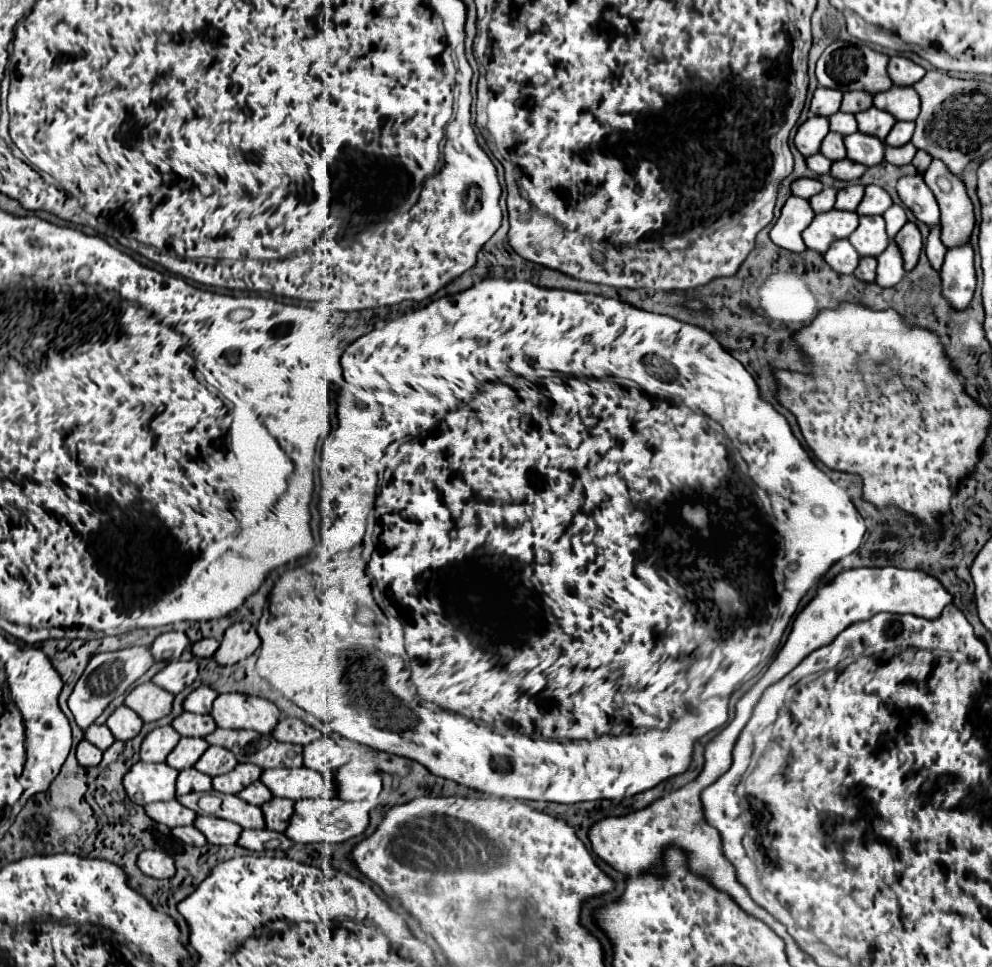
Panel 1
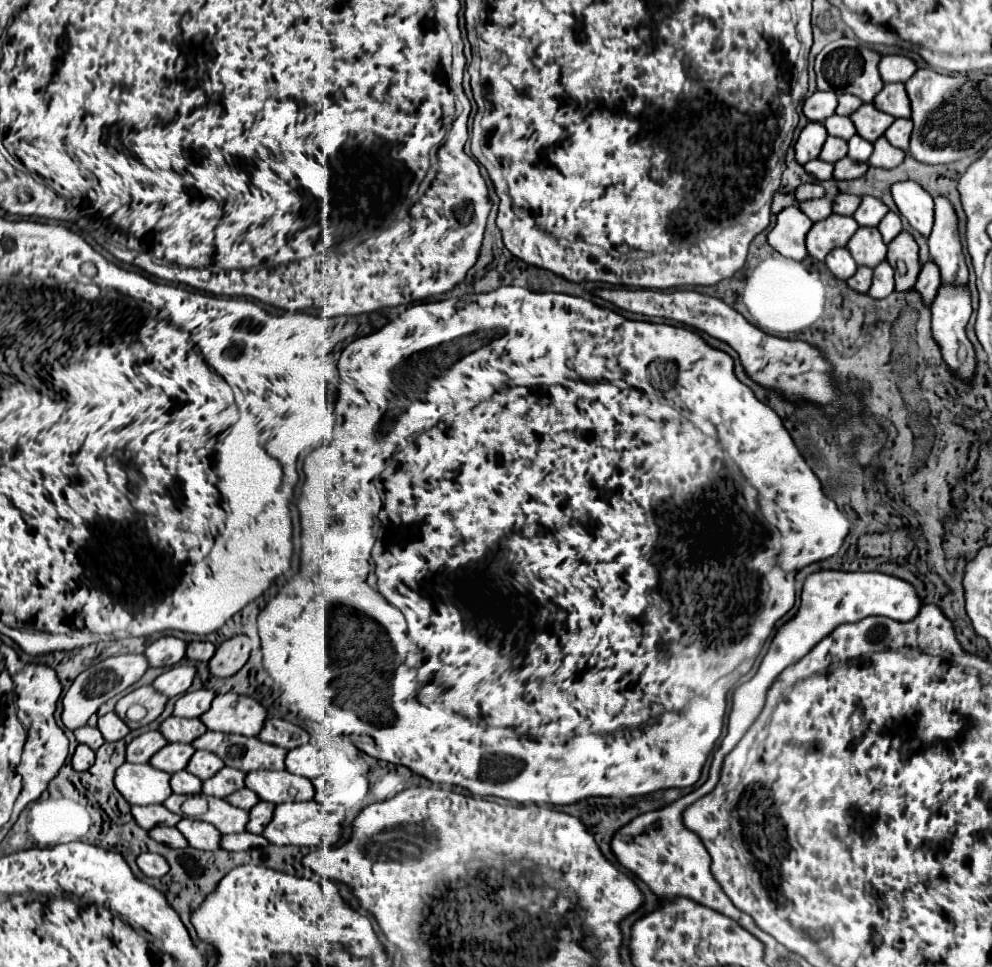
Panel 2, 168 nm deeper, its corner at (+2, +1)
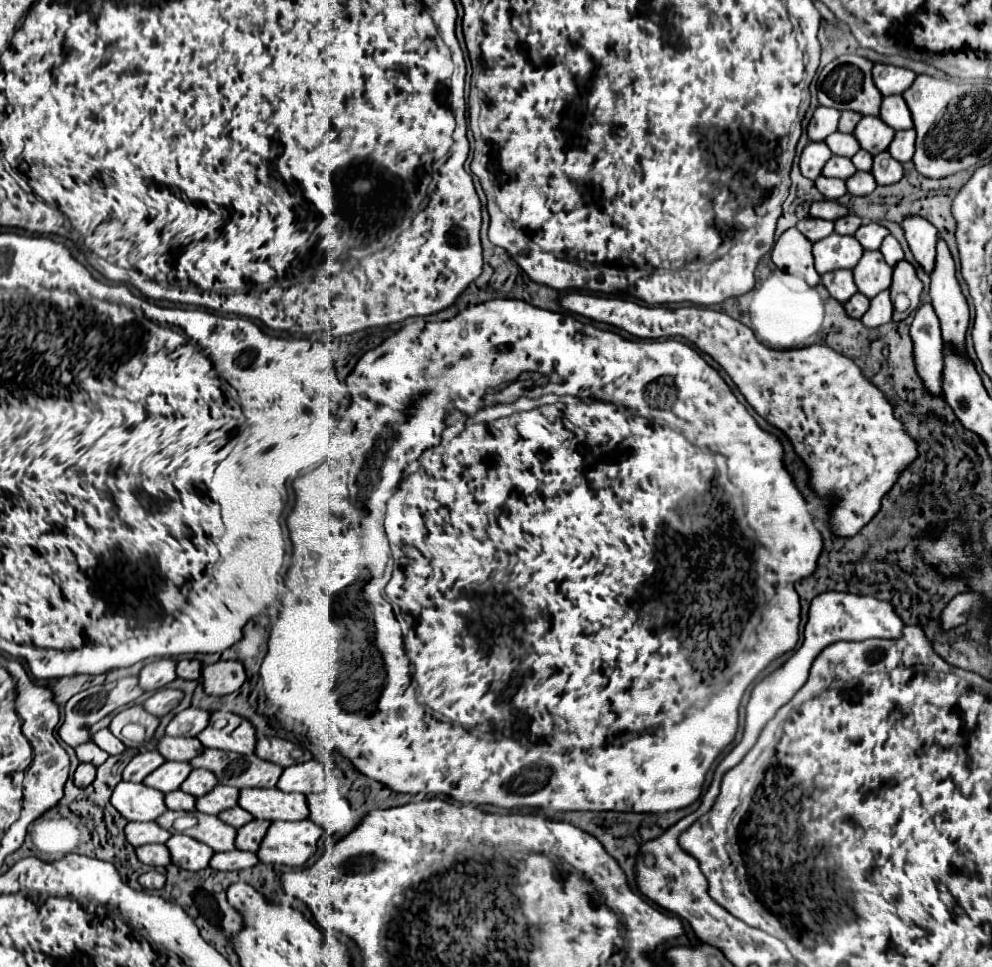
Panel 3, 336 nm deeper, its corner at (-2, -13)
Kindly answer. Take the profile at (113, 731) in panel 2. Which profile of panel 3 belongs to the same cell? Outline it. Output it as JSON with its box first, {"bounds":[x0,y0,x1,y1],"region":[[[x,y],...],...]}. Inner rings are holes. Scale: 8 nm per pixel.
{"bounds":[91,728,125,754],"region":[[[103,728],[103,730],[99,730],[97,734],[93,734],[91,740],[93,740],[95,744],[99,744],[101,750],[105,750],[107,754],[121,754],[121,752],[125,750],[125,744],[123,744],[119,738],[115,738],[115,736],[109,732],[109,728]]]}

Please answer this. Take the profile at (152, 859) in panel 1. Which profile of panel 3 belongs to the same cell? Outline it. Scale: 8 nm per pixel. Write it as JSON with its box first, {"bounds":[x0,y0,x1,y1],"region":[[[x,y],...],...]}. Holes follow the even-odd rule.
{"bounds":[139,870,165,890],"region":[[[151,870],[151,872],[145,872],[139,876],[139,884],[145,890],[161,890],[165,886],[165,876],[157,870]]]}

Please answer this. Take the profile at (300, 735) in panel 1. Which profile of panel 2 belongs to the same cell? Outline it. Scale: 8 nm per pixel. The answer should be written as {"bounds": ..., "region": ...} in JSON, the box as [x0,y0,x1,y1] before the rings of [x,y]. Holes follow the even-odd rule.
{"bounds":[259,718,309,750],"region":[[[267,718],[259,738],[263,742],[275,744],[275,746],[281,746],[281,748],[287,748],[287,750],[293,750],[293,748],[309,742],[309,734],[301,726],[291,724],[283,718]]]}

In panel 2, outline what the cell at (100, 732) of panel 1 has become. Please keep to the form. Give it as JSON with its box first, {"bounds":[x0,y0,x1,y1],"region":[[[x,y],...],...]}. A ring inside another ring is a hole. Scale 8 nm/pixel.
{"bounds":[75,726,105,750],"region":[[[83,726],[83,728],[75,730],[75,738],[77,738],[79,744],[87,744],[93,750],[97,750],[105,742],[105,738],[99,732],[99,728],[91,728],[91,726]]]}

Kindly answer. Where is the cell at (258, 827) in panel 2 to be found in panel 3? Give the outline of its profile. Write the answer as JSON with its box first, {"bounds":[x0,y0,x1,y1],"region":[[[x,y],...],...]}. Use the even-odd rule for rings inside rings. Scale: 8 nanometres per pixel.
{"bounds":[235,820,271,852],"region":[[[251,820],[247,826],[241,826],[235,836],[235,848],[257,852],[269,824],[271,822],[267,822],[267,820]]]}

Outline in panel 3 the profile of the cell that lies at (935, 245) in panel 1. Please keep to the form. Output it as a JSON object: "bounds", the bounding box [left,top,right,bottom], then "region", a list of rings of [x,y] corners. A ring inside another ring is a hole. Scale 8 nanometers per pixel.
{"bounds":[911,304,943,396],"region":[[[921,304],[915,312],[911,324],[911,340],[913,340],[913,358],[915,372],[919,374],[927,392],[935,396],[943,396],[941,392],[941,376],[943,376],[943,338],[939,330],[939,318],[931,304]]]}

